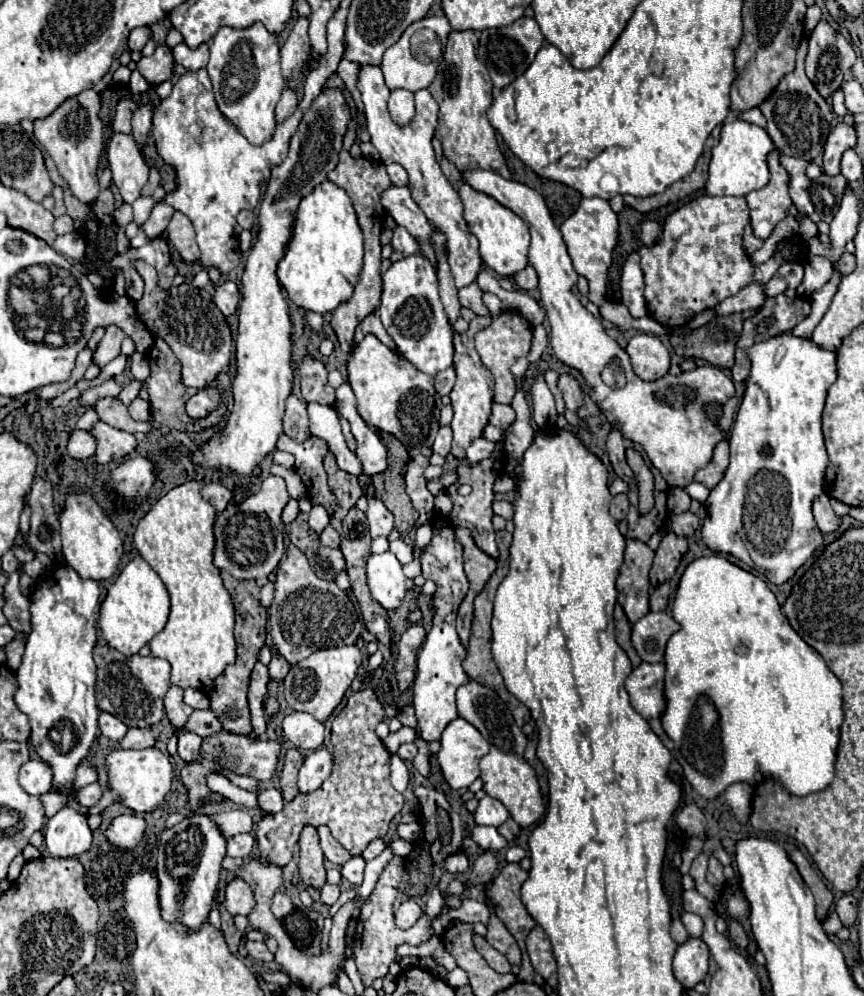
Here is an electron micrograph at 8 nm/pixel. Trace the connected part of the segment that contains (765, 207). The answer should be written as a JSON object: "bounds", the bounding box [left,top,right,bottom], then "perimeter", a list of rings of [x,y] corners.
{"bounds":[745,150,791,240],"perimeter":[[[773,150],[767,156],[771,180],[765,188],[749,192],[745,196],[749,210],[751,210],[751,226],[757,238],[767,240],[773,232],[773,228],[779,224],[779,220],[785,218],[791,198],[787,192],[787,172],[779,164],[779,152]]]}

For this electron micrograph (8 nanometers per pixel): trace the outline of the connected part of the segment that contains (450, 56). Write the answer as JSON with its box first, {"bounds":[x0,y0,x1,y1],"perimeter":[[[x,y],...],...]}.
{"bounds":[429,30,511,178],"perimeter":[[[453,30],[449,34],[443,62],[439,64],[437,76],[433,84],[429,86],[429,92],[439,102],[439,126],[435,132],[435,138],[443,146],[445,158],[455,164],[459,172],[473,170],[473,162],[489,164],[487,168],[493,168],[503,178],[511,178],[509,168],[505,164],[505,158],[499,150],[495,130],[487,120],[487,108],[491,106],[491,78],[487,76],[487,68],[477,58],[477,32],[475,30]]]}

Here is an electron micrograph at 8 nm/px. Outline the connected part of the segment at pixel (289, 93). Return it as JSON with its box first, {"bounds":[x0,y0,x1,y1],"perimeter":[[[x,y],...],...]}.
{"bounds":[275,88,299,124],"perimeter":[[[285,88],[285,92],[283,92],[281,100],[279,100],[277,108],[275,108],[275,118],[277,118],[277,124],[281,124],[285,118],[289,118],[289,116],[295,112],[297,104],[299,104],[299,100],[297,100],[295,90]]]}

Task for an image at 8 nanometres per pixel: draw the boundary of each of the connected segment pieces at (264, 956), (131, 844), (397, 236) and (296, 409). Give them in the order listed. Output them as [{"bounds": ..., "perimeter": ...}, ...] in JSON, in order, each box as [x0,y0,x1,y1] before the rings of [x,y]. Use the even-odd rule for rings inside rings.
[{"bounds":[247,940,273,962],"perimeter":[[[247,940],[247,948],[249,948],[249,954],[255,960],[265,960],[265,962],[271,962],[273,960],[273,954],[267,950],[267,946],[263,942],[249,942]]]},{"bounds":[103,814,147,852],"perimeter":[[[121,814],[111,820],[111,824],[107,826],[107,830],[103,830],[103,834],[111,846],[131,852],[143,842],[145,830],[147,822],[141,816]]]},{"bounds":[391,226,419,256],"perimeter":[[[401,226],[395,228],[395,234],[393,234],[393,240],[391,240],[391,246],[395,252],[401,252],[403,256],[411,256],[419,250],[419,246],[415,244],[415,238]]]},{"bounds":[283,396,309,442],"perimeter":[[[289,396],[286,400],[283,418],[283,434],[293,438],[295,442],[305,442],[309,434],[309,418],[307,418],[307,404],[297,396]]]}]

